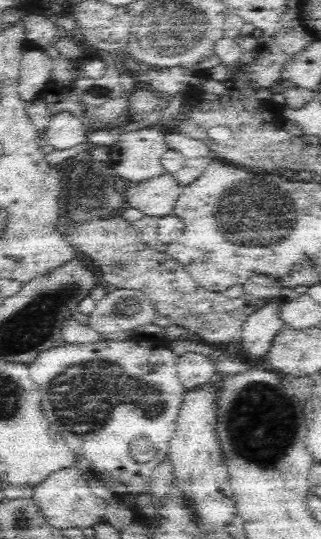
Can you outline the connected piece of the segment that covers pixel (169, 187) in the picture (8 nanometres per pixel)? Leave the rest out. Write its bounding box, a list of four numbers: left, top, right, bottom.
[124,174,181,218]

